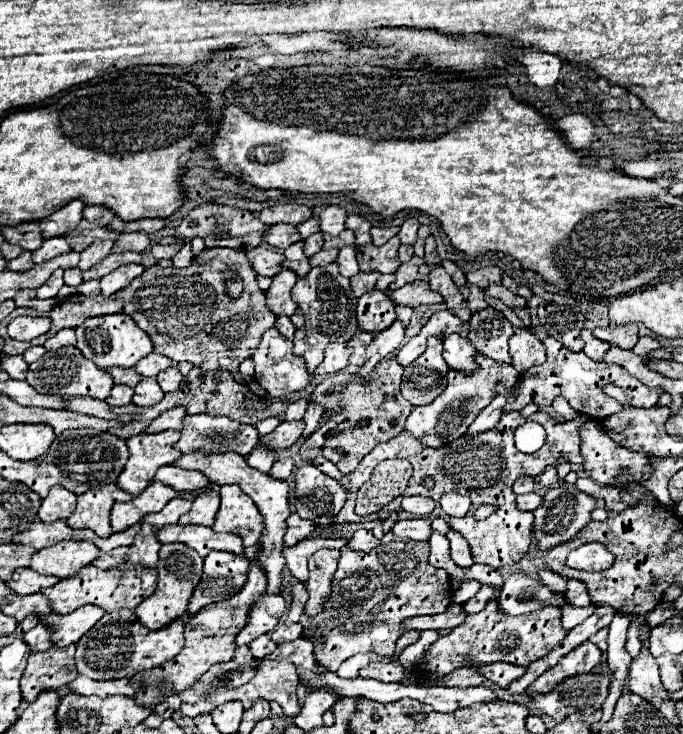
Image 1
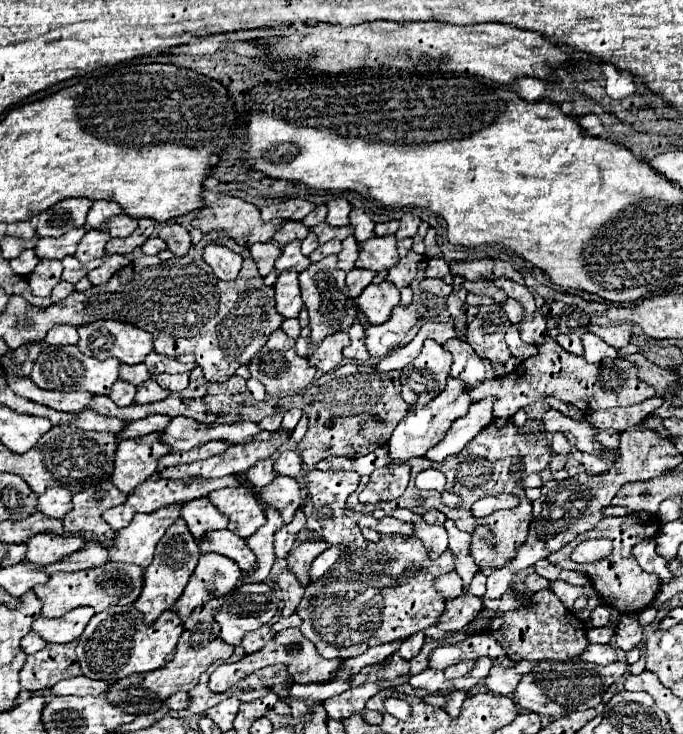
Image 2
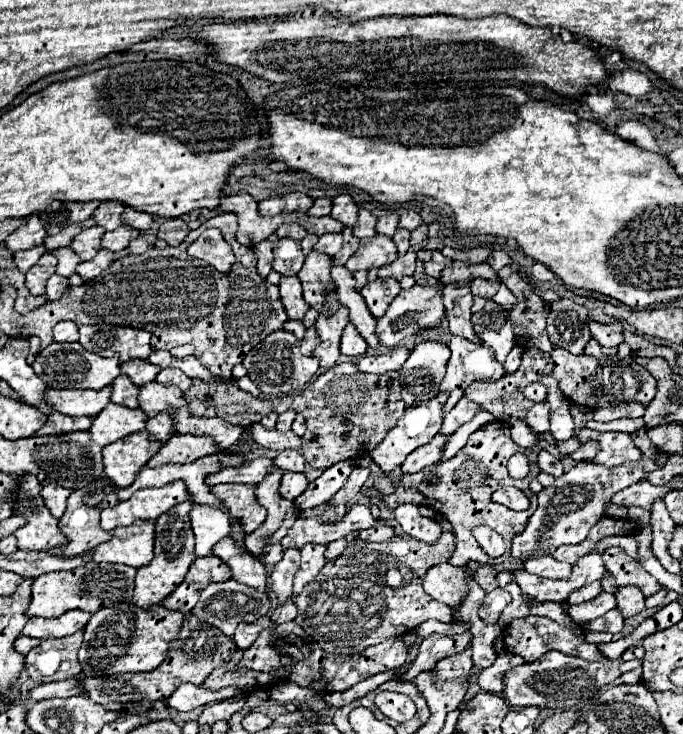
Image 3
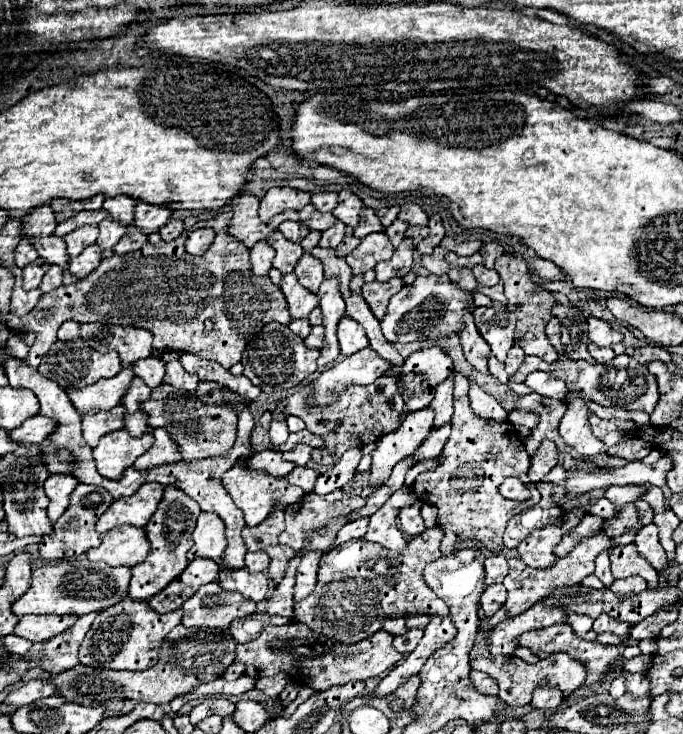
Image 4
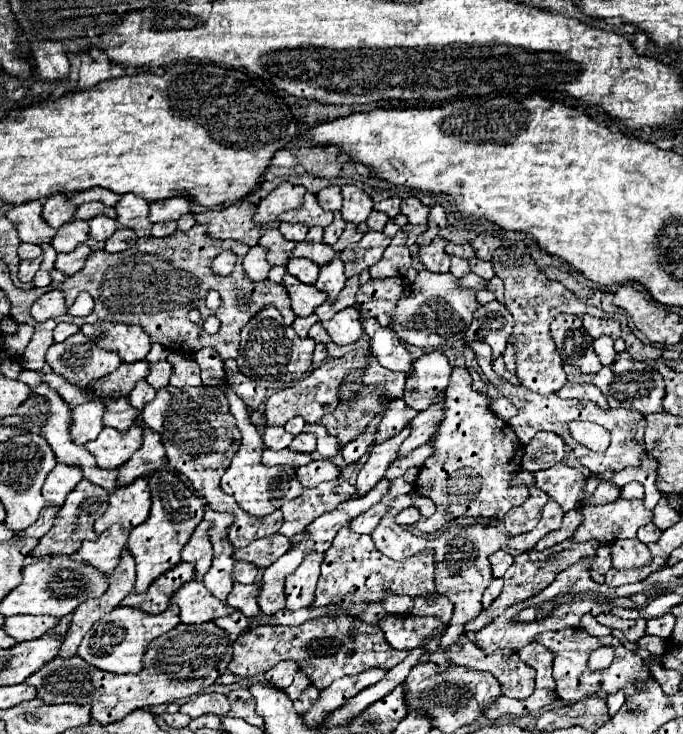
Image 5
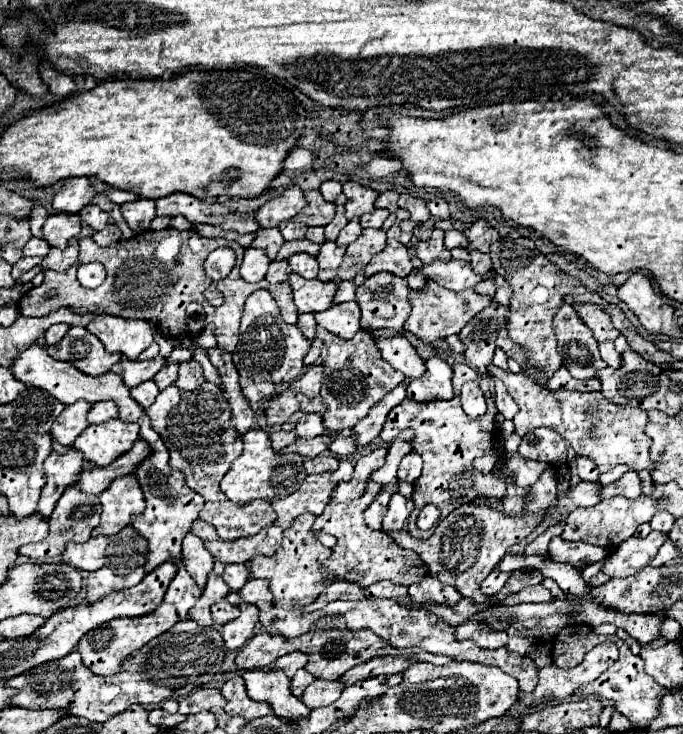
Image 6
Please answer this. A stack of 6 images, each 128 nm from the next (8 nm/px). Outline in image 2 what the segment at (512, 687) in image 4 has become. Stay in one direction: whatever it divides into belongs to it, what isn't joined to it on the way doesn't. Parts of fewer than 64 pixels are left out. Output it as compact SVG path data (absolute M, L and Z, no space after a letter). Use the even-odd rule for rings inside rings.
M542 660L538 662L532 672L524 674L520 684L516 686L514 700L522 710L560 718L572 710L588 710L602 702L602 694L614 684L620 676L630 670L628 662L612 662L606 666L590 664L590 662L556 662L556 660Z

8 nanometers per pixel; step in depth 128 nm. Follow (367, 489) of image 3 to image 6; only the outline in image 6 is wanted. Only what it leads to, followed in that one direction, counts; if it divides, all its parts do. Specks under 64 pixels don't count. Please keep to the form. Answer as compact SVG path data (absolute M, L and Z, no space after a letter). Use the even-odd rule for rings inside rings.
M454 364L454 398L452 400L434 400L434 402L414 402L414 400L402 400L394 410L390 410L388 420L380 432L380 438L385 442L393 442L397 436L410 428L414 432L412 438L412 448L416 452L420 452L420 456L424 458L424 468L422 468L422 476L414 482L414 502L416 508L411 512L407 522L407 529L412 536L422 539L430 537L433 529L429 531L420 531L416 528L416 516L420 513L420 508L424 504L436 504L442 512L442 518L448 516L454 508L458 508L464 502L470 502L474 498L488 498L488 500L500 500L506 492L506 482L500 474L490 472L490 474L480 474L472 468L472 460L476 456L488 454L496 442L492 442L496 438L494 430L496 430L496 422L494 422L494 414L496 414L496 406L494 400L490 396L488 390L488 380L484 376L480 376L476 370L472 370L468 364ZM468 380L474 380L480 384L480 388L484 388L484 396L488 402L488 412L478 418L478 420L470 420L462 406L460 406L460 388L462 384L466 384Z

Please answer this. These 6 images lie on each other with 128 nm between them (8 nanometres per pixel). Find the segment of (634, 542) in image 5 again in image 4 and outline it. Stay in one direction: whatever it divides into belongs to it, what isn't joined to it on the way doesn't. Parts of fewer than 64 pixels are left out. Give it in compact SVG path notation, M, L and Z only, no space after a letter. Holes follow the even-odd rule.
M634 544L616 546L610 552L610 562L612 562L614 578L628 578L638 574L648 582L650 588L656 588L656 584L660 584L656 568L652 568L652 564L648 564L648 560L638 554Z

